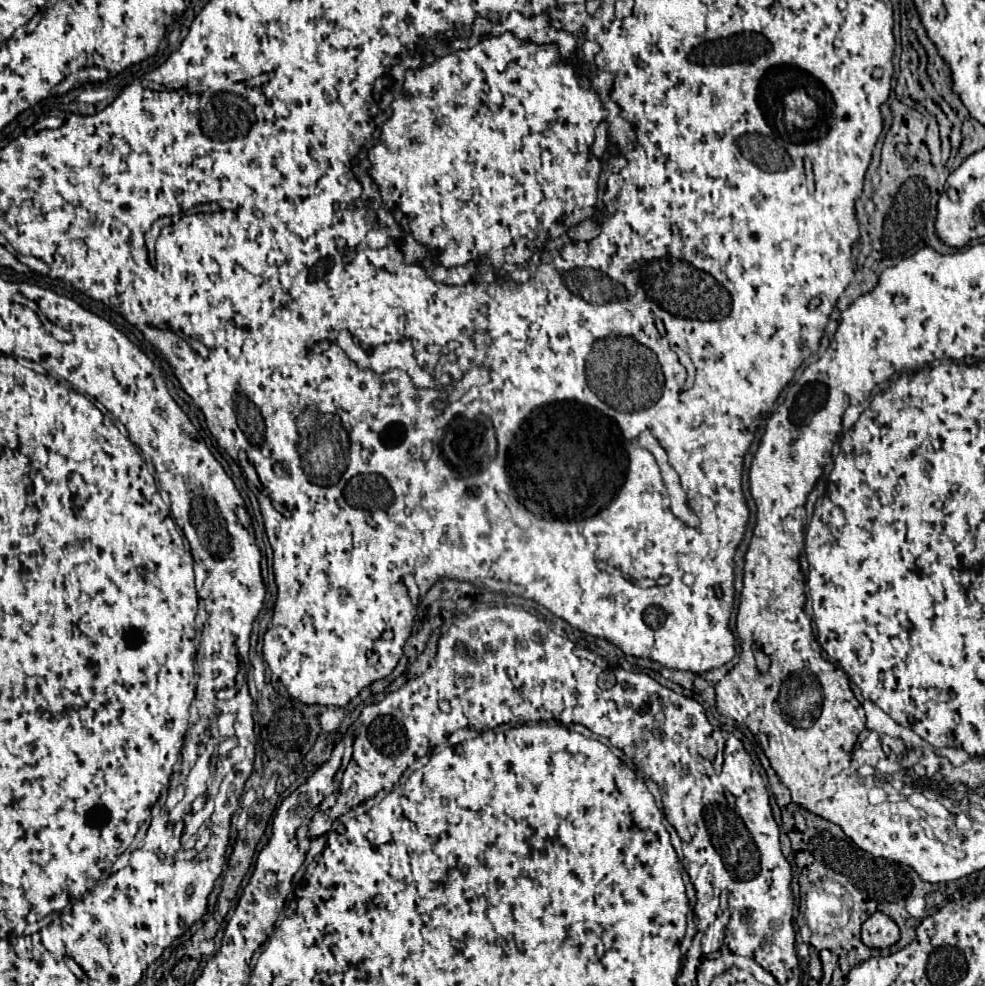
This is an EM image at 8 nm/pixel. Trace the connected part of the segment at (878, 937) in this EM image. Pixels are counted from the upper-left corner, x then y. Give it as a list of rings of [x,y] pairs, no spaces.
[[[883,912],[871,914],[863,924],[863,944],[869,948],[889,948],[899,942],[899,926]]]

